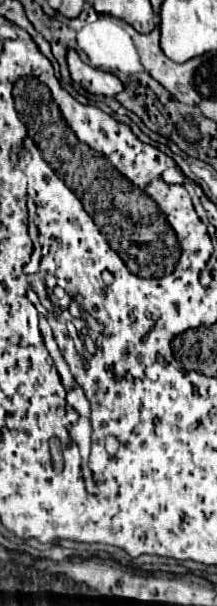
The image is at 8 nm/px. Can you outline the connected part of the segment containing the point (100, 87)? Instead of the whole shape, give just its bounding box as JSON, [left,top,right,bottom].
[67,49,123,95]

